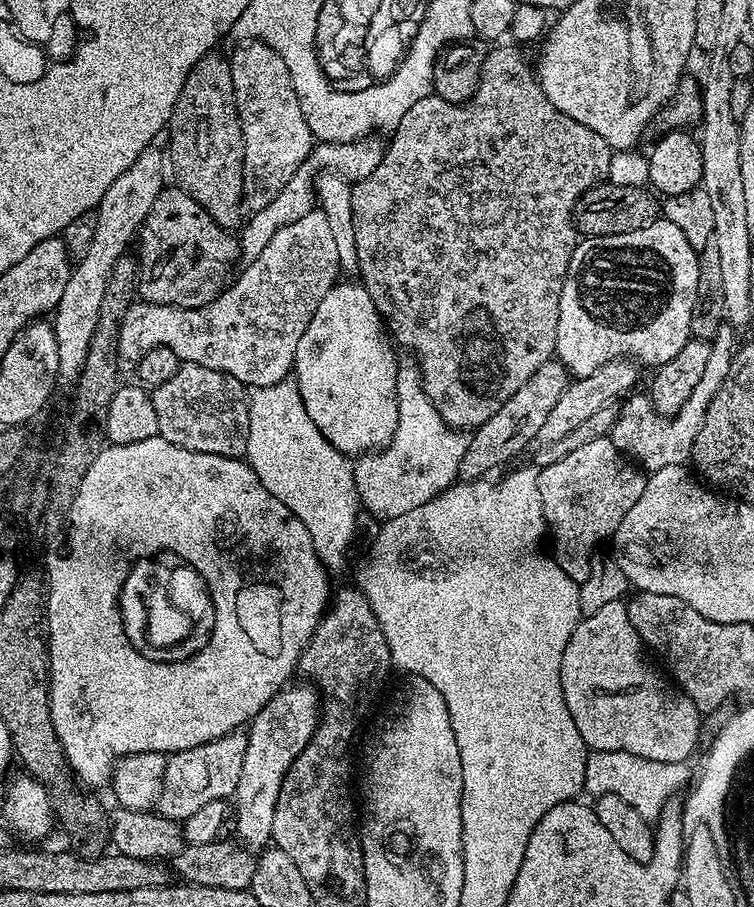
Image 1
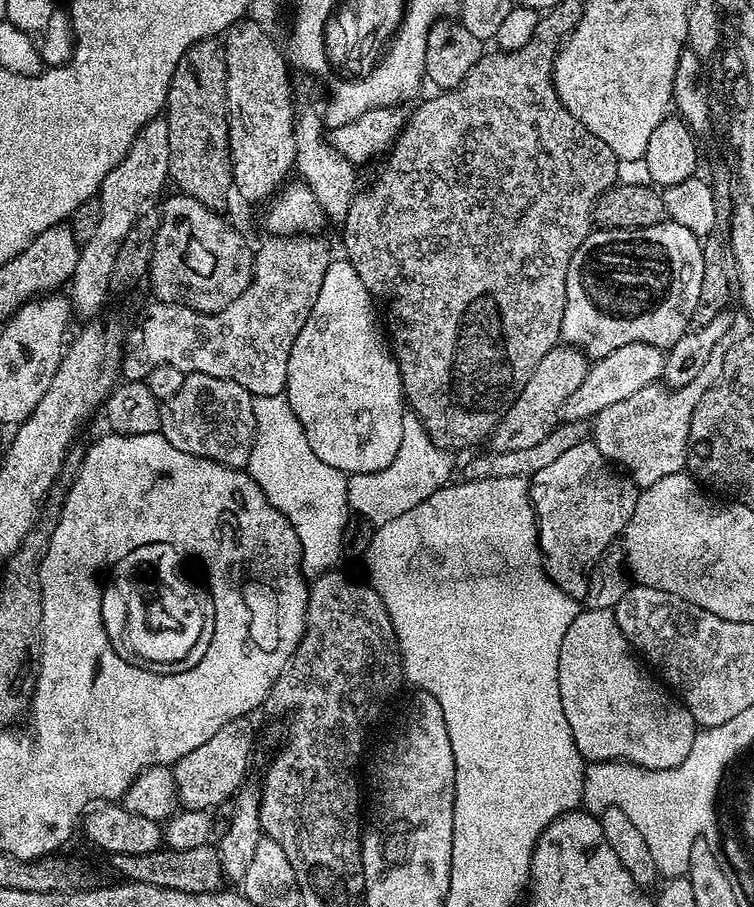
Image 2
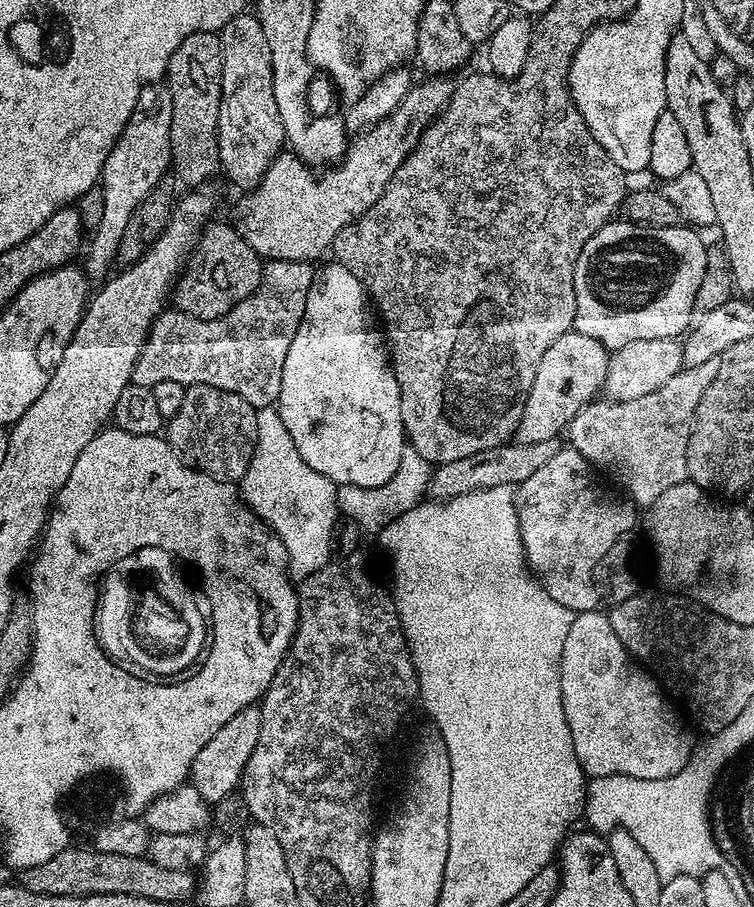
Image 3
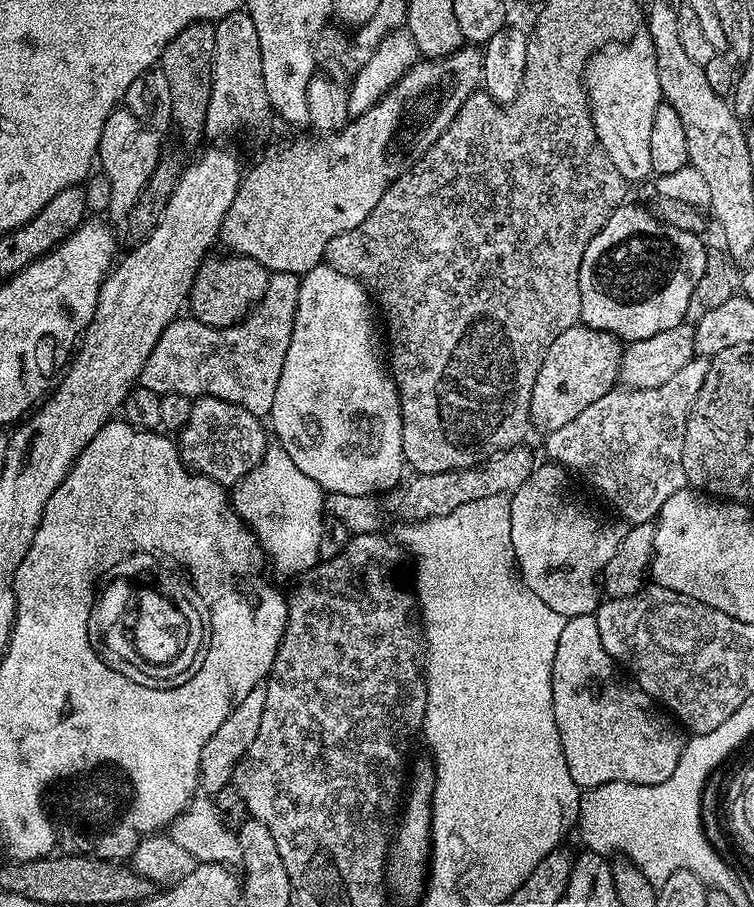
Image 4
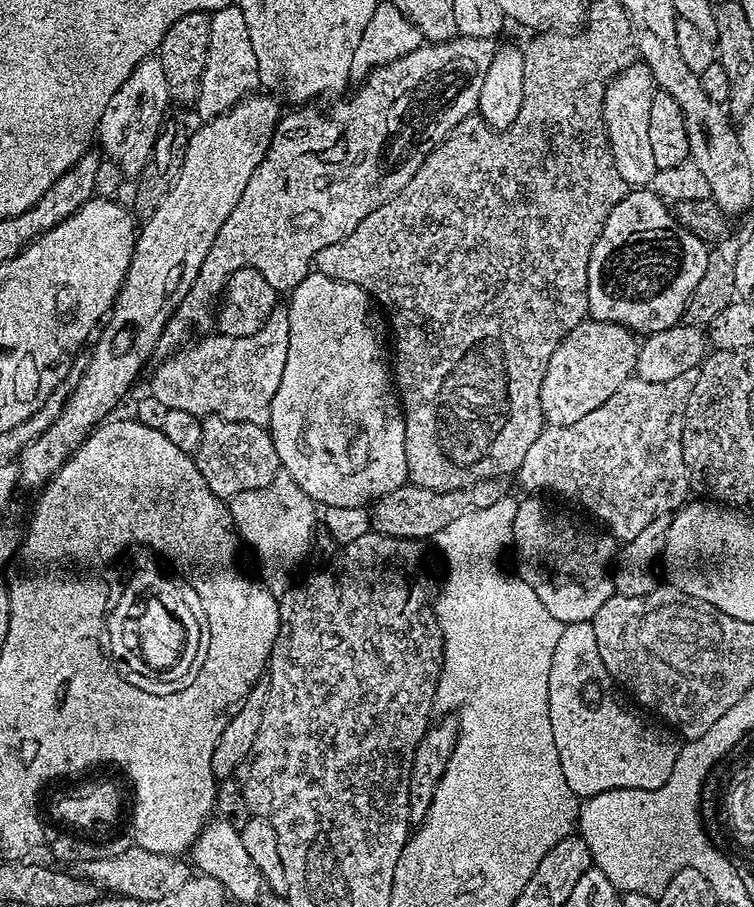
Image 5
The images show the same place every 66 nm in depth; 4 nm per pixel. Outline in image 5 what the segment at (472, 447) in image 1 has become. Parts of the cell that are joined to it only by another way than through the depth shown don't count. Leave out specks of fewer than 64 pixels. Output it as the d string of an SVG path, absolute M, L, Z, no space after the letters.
M585 318L581 324L574 326L558 342L554 354L550 354L550 362L546 366L546 372L542 378L540 390L540 405L544 415L545 425L557 428L558 426L570 426L570 422L578 422L586 418L590 410L598 410L606 398L614 398L618 390L626 381L633 379L636 372L636 353L638 351L637 337L628 328L620 324L611 324L605 320L593 320Z

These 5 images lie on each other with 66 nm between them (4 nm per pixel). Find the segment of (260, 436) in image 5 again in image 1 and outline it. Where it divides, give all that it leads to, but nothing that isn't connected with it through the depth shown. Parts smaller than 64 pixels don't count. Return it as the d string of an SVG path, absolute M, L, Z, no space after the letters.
M181 363L172 378L151 389L154 411L158 416L159 436L166 442L174 442L174 446L182 446L186 450L218 454L219 456L243 457L248 451L248 435L250 434L250 414L248 413L249 389L238 378L225 372L210 370L210 366Z

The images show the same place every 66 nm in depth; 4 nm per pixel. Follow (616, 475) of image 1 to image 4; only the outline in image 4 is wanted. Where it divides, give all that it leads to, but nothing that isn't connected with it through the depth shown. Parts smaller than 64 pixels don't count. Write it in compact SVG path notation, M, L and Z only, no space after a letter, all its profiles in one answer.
M544 462L541 468L540 465L533 467L530 478L526 478L526 482L522 482L522 486L518 486L518 490L510 496L510 542L516 555L518 575L531 592L538 594L538 598L550 606L550 610L565 618L593 615L602 600L597 577L595 580L592 576L572 576L568 569L574 567L596 544L596 528L591 518L576 512L574 505L564 501L564 495L568 492L568 479L569 473L559 464Z

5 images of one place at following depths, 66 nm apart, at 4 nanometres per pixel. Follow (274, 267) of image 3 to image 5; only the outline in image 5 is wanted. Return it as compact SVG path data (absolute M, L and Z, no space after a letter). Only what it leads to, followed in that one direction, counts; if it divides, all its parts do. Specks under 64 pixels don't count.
M278 306L270 318L266 318L258 334L246 338L204 334L195 342L165 355L161 359L164 361L153 370L147 391L163 406L186 410L197 418L225 416L228 420L245 420L264 426L272 418L274 394L278 394L278 382L282 382L282 370L286 370L289 346L288 309Z

